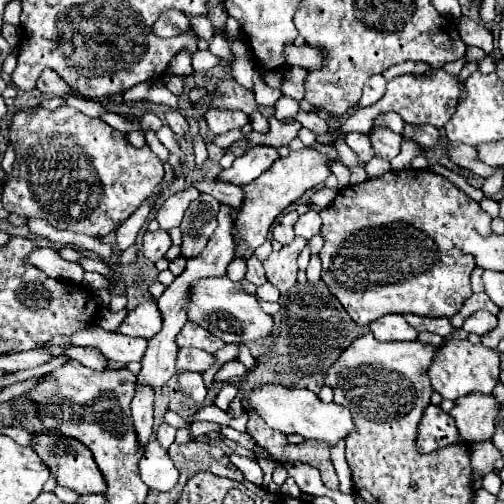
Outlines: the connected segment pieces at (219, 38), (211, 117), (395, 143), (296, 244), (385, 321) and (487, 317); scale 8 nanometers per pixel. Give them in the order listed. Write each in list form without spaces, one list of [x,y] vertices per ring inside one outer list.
[[[216,30],[214,36],[212,36],[212,40],[208,44],[210,44],[210,52],[216,54],[216,56],[220,56],[220,58],[224,58],[224,60],[228,60],[232,56],[230,46],[228,46],[228,42],[226,42],[226,38],[224,38],[222,32]]]
[[[208,112],[204,118],[212,134],[226,134],[230,130],[238,130],[250,120],[248,116],[244,116],[244,112]]]
[[[386,126],[372,128],[372,132],[370,132],[370,144],[372,144],[376,158],[392,160],[400,152],[400,142],[402,142],[402,136],[394,134]]]
[[[296,236],[292,244],[282,246],[278,252],[272,252],[264,260],[266,280],[272,282],[280,290],[280,294],[288,292],[296,284],[296,272],[298,272],[296,258],[298,258],[298,254],[302,252],[302,248],[306,244],[308,244],[308,240]]]
[[[388,314],[388,316],[372,322],[370,330],[372,330],[374,338],[380,342],[390,342],[390,340],[402,342],[402,340],[416,340],[418,338],[416,328],[412,328],[400,314]]]
[[[478,310],[472,316],[468,316],[462,326],[462,330],[466,330],[468,334],[480,334],[480,336],[488,334],[494,328],[496,328],[496,316],[486,310]]]

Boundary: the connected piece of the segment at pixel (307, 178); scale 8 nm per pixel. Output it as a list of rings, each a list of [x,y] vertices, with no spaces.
[[[302,148],[298,152],[290,152],[286,158],[278,158],[272,168],[268,168],[268,172],[264,172],[264,176],[256,178],[252,184],[244,186],[244,206],[240,208],[238,214],[238,232],[240,238],[248,242],[248,252],[244,254],[244,258],[248,258],[260,244],[264,244],[268,228],[272,226],[274,218],[288,208],[292,202],[296,202],[306,190],[316,188],[320,184],[324,184],[324,180],[332,174],[330,170],[330,160],[326,154],[314,150],[314,148]]]

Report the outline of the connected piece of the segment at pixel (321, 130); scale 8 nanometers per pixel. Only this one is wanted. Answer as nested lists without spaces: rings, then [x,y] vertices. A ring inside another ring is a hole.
[[[300,110],[298,116],[296,116],[296,120],[298,120],[304,128],[312,130],[316,136],[320,136],[320,134],[328,134],[328,132],[330,132],[326,120],[322,120],[316,112],[302,112],[302,110]]]

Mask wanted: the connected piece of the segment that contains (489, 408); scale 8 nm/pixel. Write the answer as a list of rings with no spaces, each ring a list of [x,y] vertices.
[[[470,394],[456,400],[456,406],[452,408],[450,416],[456,420],[460,438],[468,444],[476,444],[492,438],[498,408],[500,406],[494,396]]]

